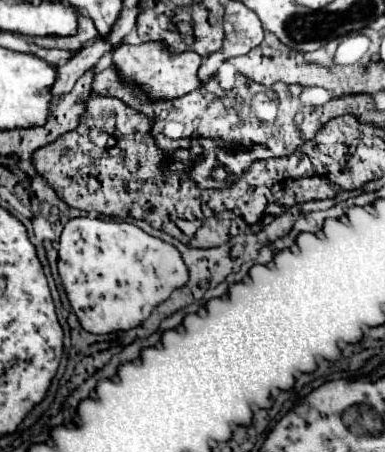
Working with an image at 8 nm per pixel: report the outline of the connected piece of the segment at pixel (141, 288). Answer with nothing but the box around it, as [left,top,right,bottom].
[57,216,189,334]

